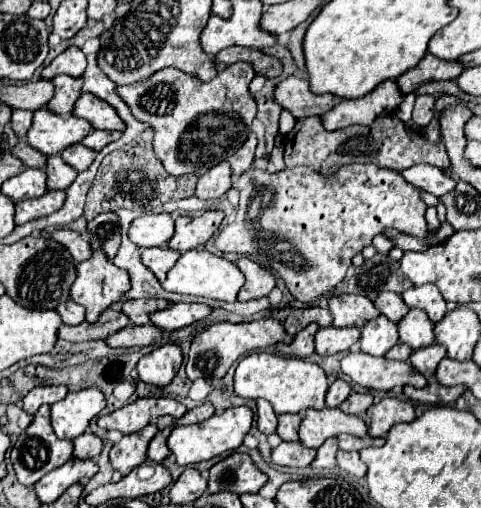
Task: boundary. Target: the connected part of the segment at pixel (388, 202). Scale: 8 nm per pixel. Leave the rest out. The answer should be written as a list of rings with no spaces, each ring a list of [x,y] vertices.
[[[372,163],[344,165],[332,177],[320,177],[320,173],[316,173],[312,167],[294,167],[280,173],[248,169],[238,177],[238,191],[240,209],[234,221],[216,237],[216,247],[222,253],[246,255],[252,257],[256,263],[270,267],[284,279],[290,293],[302,303],[312,303],[320,295],[330,293],[346,277],[352,257],[360,253],[366,245],[370,245],[374,235],[382,233],[388,227],[424,239],[430,245],[446,241],[455,232],[453,227],[445,222],[443,236],[432,233],[424,219],[426,203],[420,199],[420,193],[412,185],[408,185],[408,181],[400,177],[400,173],[380,169]]]

